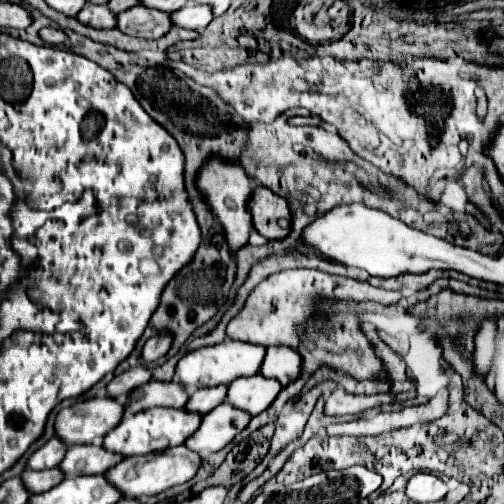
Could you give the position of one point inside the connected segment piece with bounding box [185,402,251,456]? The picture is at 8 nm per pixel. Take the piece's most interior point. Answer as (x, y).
(222, 424)

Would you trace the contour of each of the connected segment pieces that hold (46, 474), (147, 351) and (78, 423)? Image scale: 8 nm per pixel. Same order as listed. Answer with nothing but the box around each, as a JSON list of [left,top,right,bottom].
[[21,468,65,494],[141,332,173,364],[55,396,125,446]]

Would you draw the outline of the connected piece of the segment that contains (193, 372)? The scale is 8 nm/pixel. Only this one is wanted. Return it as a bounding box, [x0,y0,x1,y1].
[177,338,265,392]

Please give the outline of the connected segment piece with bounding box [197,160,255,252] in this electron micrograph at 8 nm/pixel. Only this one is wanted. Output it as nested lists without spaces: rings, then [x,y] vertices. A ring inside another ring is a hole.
[[[209,160],[209,164],[205,164],[205,168],[201,170],[201,176],[197,178],[197,186],[201,188],[201,192],[205,192],[205,200],[209,200],[213,204],[213,212],[217,212],[217,218],[221,220],[223,228],[225,228],[225,236],[229,240],[229,248],[233,248],[233,252],[237,252],[239,248],[249,244],[249,236],[255,230],[253,228],[253,218],[249,212],[249,200],[253,198],[253,186],[249,182],[249,176],[245,174],[243,166],[239,164],[221,164],[221,160]]]

